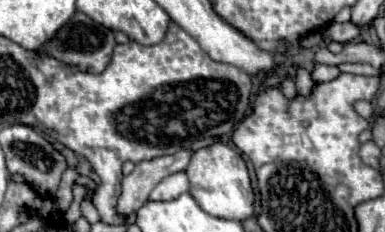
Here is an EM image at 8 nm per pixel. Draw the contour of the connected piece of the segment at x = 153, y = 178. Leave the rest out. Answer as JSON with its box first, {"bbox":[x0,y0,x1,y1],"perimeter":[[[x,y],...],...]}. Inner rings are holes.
{"bbox":[118,150,192,216],"perimeter":[[[178,150],[176,154],[158,156],[152,160],[138,162],[134,172],[124,176],[122,194],[118,198],[118,214],[130,216],[132,212],[140,210],[142,204],[148,200],[150,190],[166,176],[174,172],[184,172],[190,162],[192,150]]]}

